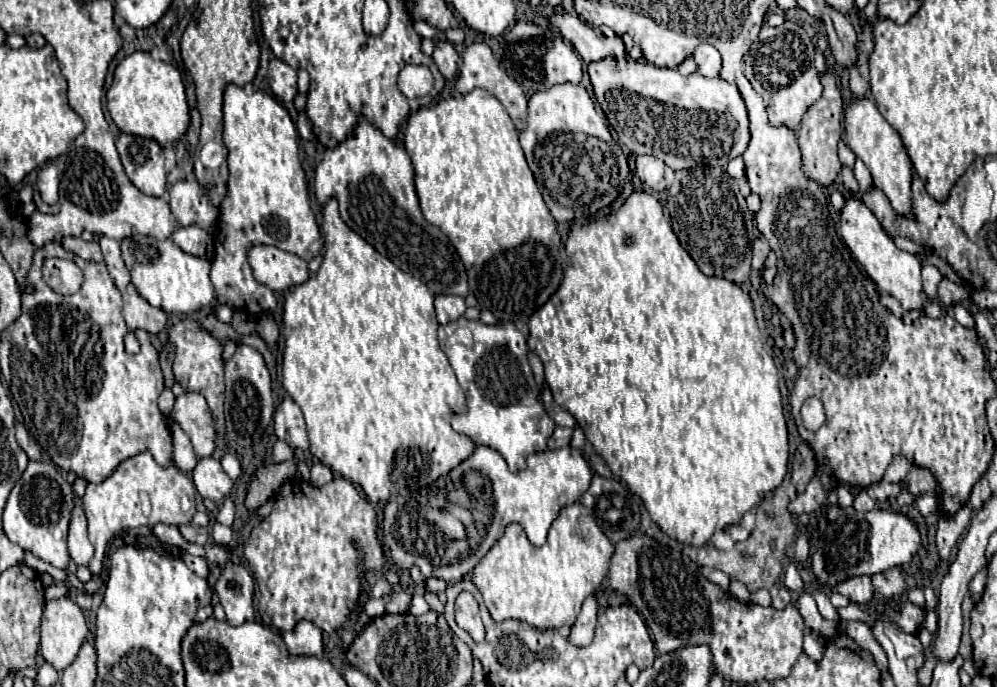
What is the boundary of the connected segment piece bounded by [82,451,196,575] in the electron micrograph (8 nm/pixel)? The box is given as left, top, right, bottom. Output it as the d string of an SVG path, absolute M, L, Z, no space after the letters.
M148 451L128 457L106 477L102 483L88 483L82 505L88 519L88 539L94 545L94 557L88 569L96 575L102 569L108 541L118 535L118 531L134 529L140 525L184 525L190 523L196 513L194 503L194 483L186 473L182 473L172 461L168 467L160 467Z

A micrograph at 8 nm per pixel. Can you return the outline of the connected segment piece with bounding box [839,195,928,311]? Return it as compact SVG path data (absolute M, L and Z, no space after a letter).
M850 195L840 213L840 235L850 250L854 260L872 277L872 281L892 297L896 297L904 309L922 309L928 301L922 281L920 281L920 259L894 245L894 241L884 233L876 215L860 201L860 197Z

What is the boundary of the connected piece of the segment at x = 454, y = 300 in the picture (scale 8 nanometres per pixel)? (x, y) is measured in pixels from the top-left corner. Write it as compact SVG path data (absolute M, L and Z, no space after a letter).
M436 295L434 297L434 307L436 307L438 321L442 325L460 319L464 315L464 311L466 311L464 299L458 297L458 295Z

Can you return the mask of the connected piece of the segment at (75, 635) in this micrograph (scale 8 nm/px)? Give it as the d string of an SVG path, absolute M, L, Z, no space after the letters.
M66 597L46 603L40 631L42 655L56 671L64 671L74 661L88 635L82 609Z

